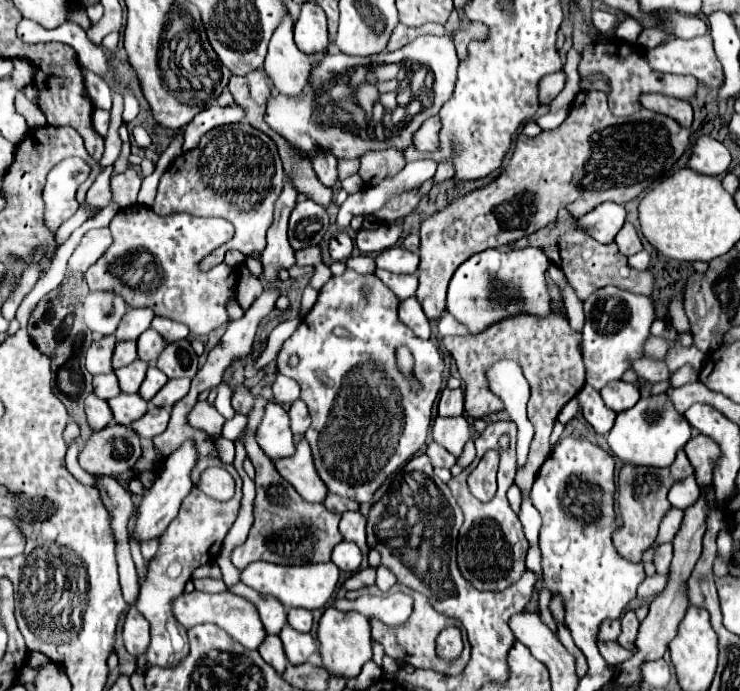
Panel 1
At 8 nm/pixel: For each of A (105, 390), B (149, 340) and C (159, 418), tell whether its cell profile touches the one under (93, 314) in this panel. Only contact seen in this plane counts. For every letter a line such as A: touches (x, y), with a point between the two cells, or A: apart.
A: apart
B: apart
C: apart

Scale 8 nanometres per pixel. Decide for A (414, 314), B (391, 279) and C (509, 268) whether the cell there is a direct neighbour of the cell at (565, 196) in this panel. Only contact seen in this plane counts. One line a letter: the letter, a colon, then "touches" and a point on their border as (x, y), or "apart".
A: touches (422, 309)
B: touches (417, 284)
C: touches (463, 262)

